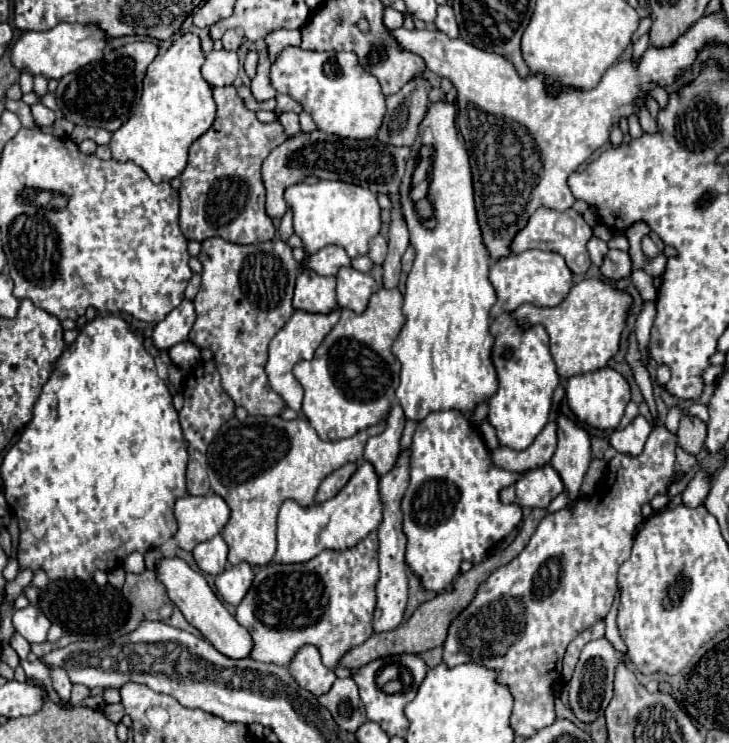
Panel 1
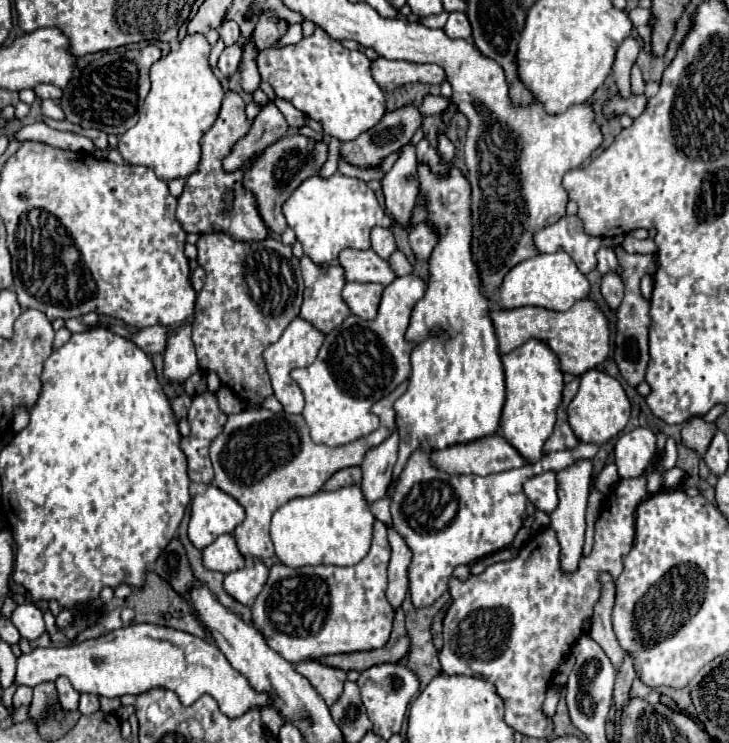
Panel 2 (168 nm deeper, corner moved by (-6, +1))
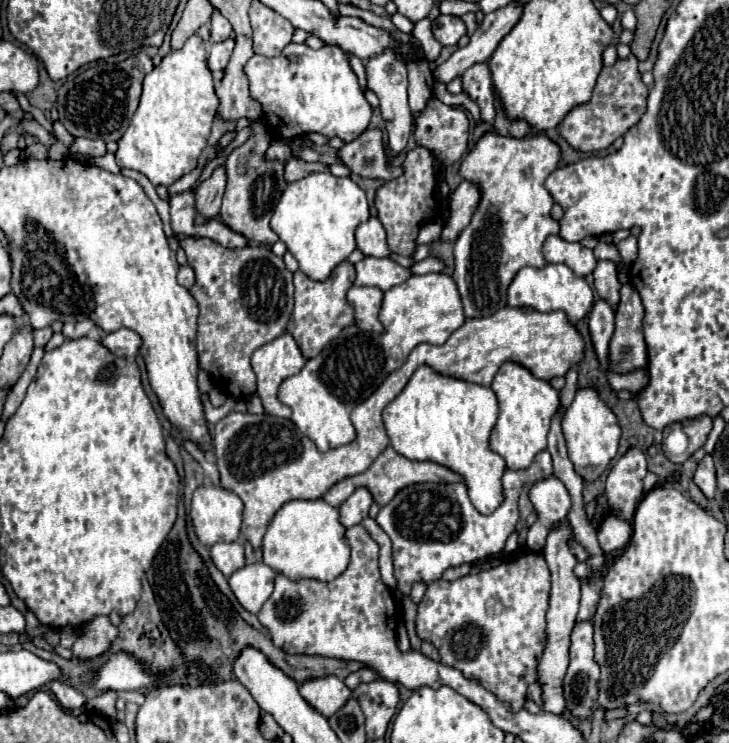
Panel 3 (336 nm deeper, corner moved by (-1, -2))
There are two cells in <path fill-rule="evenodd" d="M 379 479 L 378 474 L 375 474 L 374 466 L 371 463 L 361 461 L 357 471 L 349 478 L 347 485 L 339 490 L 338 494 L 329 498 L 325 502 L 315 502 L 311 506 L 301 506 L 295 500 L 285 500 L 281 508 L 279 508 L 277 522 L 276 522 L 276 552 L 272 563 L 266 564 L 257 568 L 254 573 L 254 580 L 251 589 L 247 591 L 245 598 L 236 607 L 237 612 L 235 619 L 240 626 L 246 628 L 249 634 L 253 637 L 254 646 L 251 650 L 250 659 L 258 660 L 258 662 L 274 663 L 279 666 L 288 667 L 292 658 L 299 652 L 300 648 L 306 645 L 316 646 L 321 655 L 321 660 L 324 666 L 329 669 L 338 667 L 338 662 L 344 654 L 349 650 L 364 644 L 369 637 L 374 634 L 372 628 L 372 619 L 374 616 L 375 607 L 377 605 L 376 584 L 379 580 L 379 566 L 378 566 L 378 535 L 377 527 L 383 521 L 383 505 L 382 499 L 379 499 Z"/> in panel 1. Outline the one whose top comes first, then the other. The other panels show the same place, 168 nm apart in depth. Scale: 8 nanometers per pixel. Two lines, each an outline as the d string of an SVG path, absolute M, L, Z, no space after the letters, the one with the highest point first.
M361 461L347 485L327 501L301 506L295 500L285 500L277 516L276 552L272 563L309 562L323 550L346 551L357 546L369 533L376 531L383 521L383 505L378 491L379 479L374 466Z
M373 531L368 534L366 538L361 540L357 546L348 548L346 551L328 551L323 550L318 556L309 560L309 562L302 562L298 564L279 564L279 563L269 563L266 566L257 568L254 573L254 580L251 589L247 591L245 598L236 607L237 612L235 614L235 619L239 622L240 626L246 628L249 634L253 637L254 646L251 650L250 659L258 660L258 662L264 663L274 663L279 666L288 667L292 658L295 654L299 652L300 648L306 645L316 646L321 655L321 660L324 666L329 669L335 669L338 667L338 662L344 654L349 652L349 650L364 644L369 637L374 634L372 628L372 619L374 616L375 607L377 605L376 597L376 584L379 580L379 566L378 566L378 535L377 531Z

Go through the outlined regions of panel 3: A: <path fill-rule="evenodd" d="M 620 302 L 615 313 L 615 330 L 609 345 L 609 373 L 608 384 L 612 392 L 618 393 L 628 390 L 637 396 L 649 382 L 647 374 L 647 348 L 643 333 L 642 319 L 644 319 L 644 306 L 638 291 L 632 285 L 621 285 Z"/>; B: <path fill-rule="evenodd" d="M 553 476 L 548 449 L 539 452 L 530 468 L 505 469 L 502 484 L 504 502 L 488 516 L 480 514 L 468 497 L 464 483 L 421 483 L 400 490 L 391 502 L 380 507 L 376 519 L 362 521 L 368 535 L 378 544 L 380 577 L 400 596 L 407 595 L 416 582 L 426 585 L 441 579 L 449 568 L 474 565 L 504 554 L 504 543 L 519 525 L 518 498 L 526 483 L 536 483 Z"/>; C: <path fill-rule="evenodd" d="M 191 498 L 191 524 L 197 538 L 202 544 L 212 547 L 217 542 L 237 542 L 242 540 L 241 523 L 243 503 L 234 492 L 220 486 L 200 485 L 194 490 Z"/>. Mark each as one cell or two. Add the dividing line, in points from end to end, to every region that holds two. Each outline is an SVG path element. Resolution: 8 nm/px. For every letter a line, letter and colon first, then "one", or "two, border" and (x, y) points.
A: two, border (645, 368), (638, 367), (627, 372), (609, 371)
B: two, border (375, 520), (391, 542), (392, 568), (393, 576), (397, 583), (397, 591)
C: one

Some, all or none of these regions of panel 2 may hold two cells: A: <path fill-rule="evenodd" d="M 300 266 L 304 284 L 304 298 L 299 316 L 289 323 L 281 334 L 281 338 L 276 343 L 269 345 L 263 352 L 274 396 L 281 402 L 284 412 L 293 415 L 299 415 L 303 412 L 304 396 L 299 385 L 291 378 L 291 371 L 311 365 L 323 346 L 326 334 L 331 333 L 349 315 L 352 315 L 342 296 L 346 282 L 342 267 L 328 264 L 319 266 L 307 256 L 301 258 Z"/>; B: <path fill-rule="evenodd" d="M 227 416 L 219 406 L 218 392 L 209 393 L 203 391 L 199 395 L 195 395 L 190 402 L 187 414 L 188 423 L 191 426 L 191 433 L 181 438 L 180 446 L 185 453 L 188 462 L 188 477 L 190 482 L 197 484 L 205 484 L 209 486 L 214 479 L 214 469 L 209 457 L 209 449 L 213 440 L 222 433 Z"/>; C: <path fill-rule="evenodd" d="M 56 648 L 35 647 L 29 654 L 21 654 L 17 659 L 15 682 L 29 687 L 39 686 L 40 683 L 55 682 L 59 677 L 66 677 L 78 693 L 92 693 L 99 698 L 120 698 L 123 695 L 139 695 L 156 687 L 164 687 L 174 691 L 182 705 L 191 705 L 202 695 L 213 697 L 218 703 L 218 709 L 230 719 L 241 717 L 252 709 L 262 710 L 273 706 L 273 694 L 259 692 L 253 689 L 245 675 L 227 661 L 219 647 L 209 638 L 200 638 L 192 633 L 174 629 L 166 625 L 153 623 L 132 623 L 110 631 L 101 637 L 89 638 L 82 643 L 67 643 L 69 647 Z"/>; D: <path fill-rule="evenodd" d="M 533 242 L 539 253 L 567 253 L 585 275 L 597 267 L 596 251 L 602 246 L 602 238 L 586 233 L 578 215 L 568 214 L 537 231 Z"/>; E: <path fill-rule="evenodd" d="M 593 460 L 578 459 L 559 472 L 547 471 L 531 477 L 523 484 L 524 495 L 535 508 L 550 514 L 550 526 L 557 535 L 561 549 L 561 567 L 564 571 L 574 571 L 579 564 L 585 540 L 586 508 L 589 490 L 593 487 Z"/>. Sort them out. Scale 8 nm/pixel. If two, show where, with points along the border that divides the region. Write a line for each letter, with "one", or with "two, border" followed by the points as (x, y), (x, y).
A: two, border (298, 316), (308, 320), (326, 333)
B: one
C: one
D: one
E: two, border (556, 472), (558, 500), (556, 507), (549, 513)

